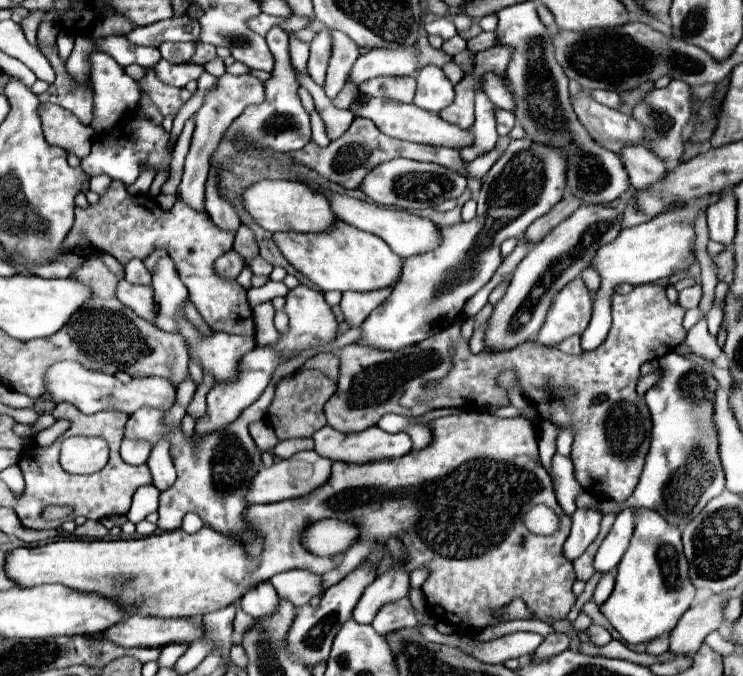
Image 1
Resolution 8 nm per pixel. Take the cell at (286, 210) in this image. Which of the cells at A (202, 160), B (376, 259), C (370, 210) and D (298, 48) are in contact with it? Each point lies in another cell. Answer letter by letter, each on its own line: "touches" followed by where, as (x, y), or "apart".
A: apart
B: touches (306, 232)
C: touches (330, 203)
D: apart

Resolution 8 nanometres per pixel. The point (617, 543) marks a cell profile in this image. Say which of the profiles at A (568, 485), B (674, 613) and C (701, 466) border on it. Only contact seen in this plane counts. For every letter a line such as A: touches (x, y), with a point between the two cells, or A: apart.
A: apart
B: touches (629, 541)
C: touches (625, 508)

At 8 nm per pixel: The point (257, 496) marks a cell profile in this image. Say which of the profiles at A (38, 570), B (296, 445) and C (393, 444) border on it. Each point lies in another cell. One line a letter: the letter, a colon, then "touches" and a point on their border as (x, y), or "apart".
A: touches (299, 495)
B: touches (295, 453)
C: touches (322, 455)

